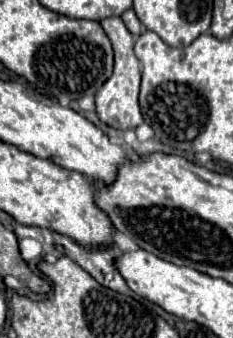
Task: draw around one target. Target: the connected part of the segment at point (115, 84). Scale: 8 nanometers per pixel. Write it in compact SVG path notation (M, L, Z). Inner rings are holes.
M108 17L100 21L104 33L112 41L114 47L114 71L112 77L96 91L96 113L102 123L114 127L114 129L136 129L144 119L140 115L138 107L138 89L140 89L140 61L134 55L134 37L124 27L124 21L120 17Z

